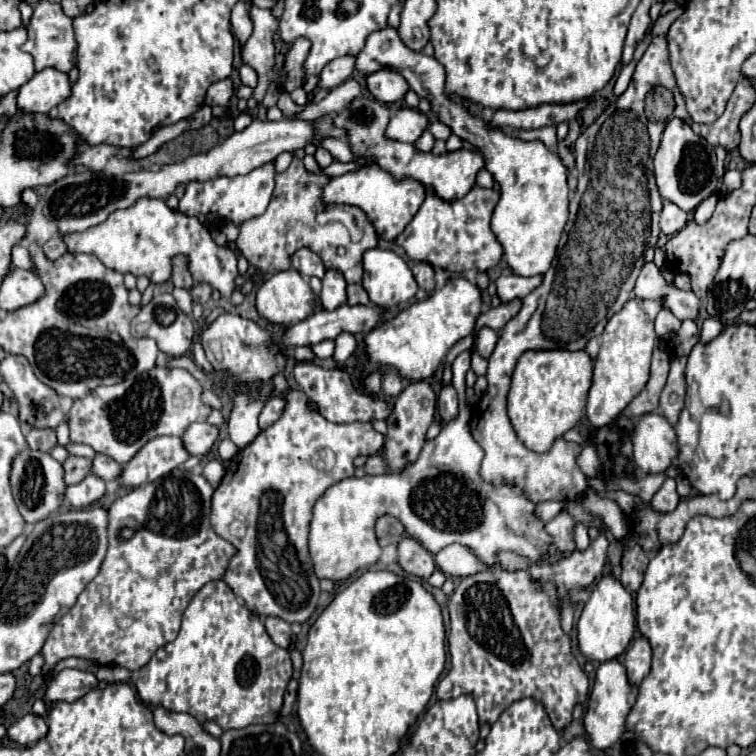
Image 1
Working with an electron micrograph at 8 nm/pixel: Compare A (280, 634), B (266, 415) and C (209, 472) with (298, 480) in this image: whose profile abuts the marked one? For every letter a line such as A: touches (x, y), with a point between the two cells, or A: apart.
A: touches (278, 617)
B: touches (280, 414)
C: touches (220, 480)

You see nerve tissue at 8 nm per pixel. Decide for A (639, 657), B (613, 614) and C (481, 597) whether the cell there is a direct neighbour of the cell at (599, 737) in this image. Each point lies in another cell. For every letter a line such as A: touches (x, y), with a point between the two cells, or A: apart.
A: touches (627, 675)
B: touches (608, 660)
C: touches (587, 696)

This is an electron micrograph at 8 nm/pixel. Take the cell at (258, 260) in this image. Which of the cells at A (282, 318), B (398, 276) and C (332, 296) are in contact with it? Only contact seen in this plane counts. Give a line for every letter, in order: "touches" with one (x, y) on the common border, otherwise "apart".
A: touches (278, 271)
B: touches (361, 261)
C: touches (340, 271)

